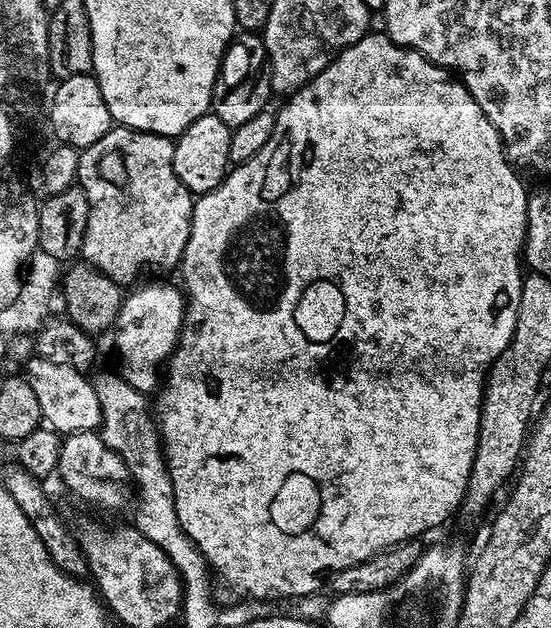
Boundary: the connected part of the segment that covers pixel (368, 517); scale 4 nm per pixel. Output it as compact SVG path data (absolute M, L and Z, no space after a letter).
M368 32L368 33L366 33L366 34L365 34L365 37L364 37L364 38L363 38L363 39L359 39L359 40L358 40L358 41L357 41L357 42L355 42L355 43L354 43L354 44L353 44L353 45L348 45L348 46L347 46L347 47L346 47L346 49L344 49L344 50L343 50L343 51L342 51L342 53L339 53L339 54L337 54L337 56L336 56L336 57L334 57L334 58L333 58L333 60L332 60L332 61L330 61L330 62L329 62L329 65L328 65L328 66L327 66L327 67L326 67L326 69L324 69L324 70L323 70L323 71L319 71L319 72L318 72L318 73L317 73L317 74L316 74L316 75L314 75L314 76L313 76L313 78L312 78L312 79L311 79L311 80L310 80L310 81L308 81L308 83L307 83L307 84L305 84L305 85L304 85L304 86L303 86L303 87L302 87L302 89L299 89L299 90L297 90L297 92L296 92L296 93L294 93L294 94L292 94L292 96L290 96L290 97L289 97L289 98L288 98L288 100L286 100L286 101L289 101L289 102L287 102L287 103L286 103L286 105L285 105L285 106L283 106L283 107L282 107L282 109L280 109L280 108L278 108L278 109L277 109L277 110L276 110L276 114L277 114L277 122L276 122L276 123L275 123L275 131L271 131L271 139L267 139L267 143L266 143L266 145L265 145L265 146L263 146L263 151L259 151L259 155L255 155L255 156L254 156L254 157L252 157L252 158L251 158L251 159L247 159L247 163L243 163L243 164L242 164L242 165L235 165L235 166L232 166L232 168L230 168L230 169L229 169L229 170L228 170L228 172L226 172L226 175L225 175L225 180L224 180L224 181L222 181L222 183L221 183L221 185L220 185L220 186L219 186L219 187L215 187L215 188L214 188L214 189L213 189L213 190L212 190L212 191L210 191L210 192L209 192L209 193L202 193L202 194L200 194L200 196L198 196L198 197L197 197L197 198L196 198L196 200L194 200L194 202L193 202L193 218L192 218L192 219L191 219L191 231L190 231L190 232L189 232L189 238L188 238L188 239L187 239L187 247L186 247L186 248L185 248L185 253L184 253L184 255L182 255L182 257L181 257L181 263L180 263L180 266L179 266L179 274L180 274L180 273L181 273L181 277L182 277L182 279L183 279L183 280L185 280L185 285L184 285L184 284L183 284L183 289L184 289L184 292L185 292L185 293L186 293L186 294L187 294L187 304L186 304L186 306L185 306L185 323L184 323L184 325L182 325L182 326L181 326L181 338L180 338L180 339L179 339L179 340L177 340L177 348L176 348L176 349L174 349L174 351L173 351L173 356L172 356L172 357L170 357L170 358L169 358L169 360L168 360L168 362L167 362L167 370L168 370L168 369L169 369L169 378L167 378L167 379L166 379L166 381L165 381L165 378L164 378L164 381L163 381L163 384L162 384L162 385L161 385L161 386L160 386L160 389L159 389L159 392L158 392L158 393L157 393L157 394L156 394L156 397L157 397L157 396L158 396L158 397L157 397L157 409L156 409L156 405L155 405L155 424L156 424L156 426L157 426L157 428L158 428L158 430L159 430L159 432L160 432L160 435L161 435L161 444L162 444L162 446L163 446L163 452L164 452L164 455L165 455L165 460L166 460L166 462L167 462L167 464L168 464L168 467L169 467L169 478L170 478L170 479L171 479L171 483L172 483L172 484L173 484L173 502L174 502L174 503L175 503L175 511L176 511L176 512L177 512L177 518L178 518L178 519L179 519L179 523L180 523L180 524L181 524L181 526L182 526L182 527L183 527L183 531L184 531L184 532L185 532L185 533L186 533L186 534L187 534L187 536L189 536L189 538L190 538L190 539L191 539L191 540L192 540L192 541L193 541L193 542L194 542L194 543L195 543L195 547L196 547L196 548L197 548L197 550L198 550L198 551L199 551L199 552L200 552L200 553L201 553L201 554L202 554L202 555L204 555L204 557L205 557L205 561L206 561L206 562L207 562L207 563L208 563L208 564L209 564L209 568L210 568L210 570L213 570L213 571L215 571L215 573L216 573L216 576L217 576L217 573L218 573L218 575L219 575L219 576L221 576L221 577L222 577L222 579L223 579L223 580L225 580L225 585L226 585L226 587L227 587L227 588L229 588L229 589L230 589L230 591L231 591L231 592L233 592L233 593L234 593L234 595L235 595L235 596L237 596L237 597L234 597L234 598L237 598L237 599L256 599L256 600L257 600L257 601L258 601L258 602L261 602L261 603L265 603L265 602L269 602L269 601L273 601L273 600L275 600L275 599L276 599L276 597L301 597L301 599L307 599L307 598L309 598L309 596L310 596L310 595L312 595L312 593L315 593L315 592L318 592L318 590L320 590L320 589L321 589L321 588L322 588L322 586L323 586L323 585L321 585L321 584L323 584L323 583L324 583L324 581L325 581L325 584L326 584L326 581L327 581L327 578L328 578L328 577L329 577L329 576L330 576L330 575L332 575L332 574L335 574L335 573L338 573L338 572L339 572L339 571L343 571L343 570L344 570L344 569L346 569L346 568L347 568L347 567L351 567L351 566L352 566L352 565L358 565L358 564L359 564L359 563L363 563L363 562L364 562L364 561L366 561L366 560L367 560L367 559L371 559L371 558L372 558L372 557L373 557L373 556L375 556L375 554L377 554L377 553L379 553L379 552L381 552L381 550L382 550L382 549L388 549L388 548L390 548L390 547L392 547L392 546L394 546L394 545L399 545L399 544L402 544L402 543L404 543L404 542L406 542L406 541L411 541L411 540L414 540L414 539L417 539L417 538L420 538L420 536L419 536L419 535L420 535L420 533L425 533L425 532L427 532L427 531L428 531L428 529L429 529L429 525L441 525L441 524L443 524L443 523L444 523L444 521L445 521L445 520L447 520L447 519L448 519L448 517L449 517L449 516L451 516L451 515L452 515L452 513L454 513L454 514L456 514L456 513L457 513L457 512L458 512L458 510L460 510L460 508L461 508L461 500L462 500L462 499L463 499L463 495L464 495L464 494L465 494L465 488L466 488L466 487L467 487L467 479L468 479L468 478L469 478L469 476L470 476L470 475L471 475L471 463L472 463L472 462L473 462L473 460L474 460L474 459L475 459L475 447L476 447L476 446L477 446L477 440L478 440L478 439L479 439L479 419L480 419L480 418L481 418L481 400L482 400L482 399L484 399L484 398L485 398L485 378L486 378L486 376L487 376L487 374L488 374L488 372L489 372L489 366L490 366L490 365L492 365L492 363L493 363L493 361L494 361L494 359L495 359L495 358L497 358L497 356L498 356L498 355L500 355L500 353L501 353L501 352L503 352L503 351L504 351L504 349L505 349L505 348L506 348L506 347L507 347L507 343L511 343L511 339L512 339L512 338L513 338L513 332L514 332L514 331L515 331L515 323L516 323L516 322L517 322L517 312L518 312L518 311L519 311L519 295L520 295L520 294L521 294L521 283L522 283L522 280L523 280L523 272L522 272L522 273L521 273L521 269L522 269L522 270L523 270L523 246L524 246L524 244L525 244L525 229L526 229L526 227L528 227L528 225L529 225L529 224L528 224L528 223L527 223L527 207L528 207L528 206L529 206L529 193L528 193L528 192L527 192L527 188L526 188L526 189L525 189L525 185L524 185L524 183L523 183L523 182L521 182L521 181L520 181L520 179L519 179L519 178L517 178L517 176L519 176L519 173L518 173L518 170L517 170L517 169L516 169L516 168L514 168L514 166L512 166L512 165L510 165L510 163L509 163L509 159L508 159L508 157L506 157L506 155L505 155L505 151L504 151L504 148L503 148L503 142L502 142L502 139L501 139L501 137L500 137L500 135L499 135L499 134L498 134L498 133L497 133L497 128L496 128L496 127L494 127L494 126L493 126L493 124L492 124L492 123L490 123L490 121L489 121L489 120L488 120L488 119L487 119L487 115L486 115L486 114L485 114L485 112L484 112L484 111L482 111L482 109L481 109L481 108L480 108L480 107L479 107L479 103L475 103L475 99L474 99L474 98L473 98L473 97L472 97L472 96L471 96L471 95L470 95L470 94L469 94L469 92L468 92L468 91L467 91L467 87L466 87L466 86L465 86L465 85L462 85L462 84L461 84L461 82L460 82L460 80L457 80L457 79L454 79L454 78L453 78L453 77L452 77L452 76L451 76L451 73L450 73L450 70L448 70L448 69L442 69L442 68L441 68L441 66L440 66L440 65L437 65L437 64L435 64L435 63L434 63L434 61L429 61L429 60L428 60L428 59L427 59L427 58L426 58L426 57L425 57L425 56L424 56L424 55L422 55L422 53L416 53L416 51L414 51L414 50L413 50L413 49L405 49L405 48L403 48L403 47L402 47L402 45L397 45L397 44L395 44L395 42L394 42L394 41L393 41L393 40L391 40L391 38L389 38L389 37L388 37L388 36L387 36L387 35L386 35L386 34L385 34L385 33L370 33L370 32Z

